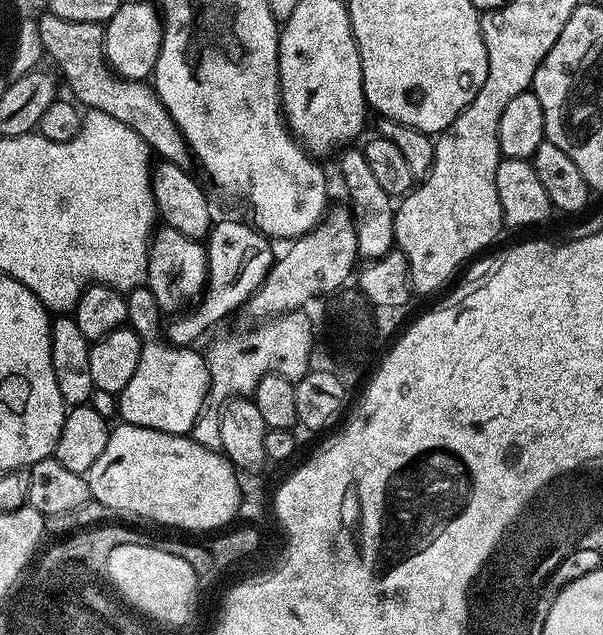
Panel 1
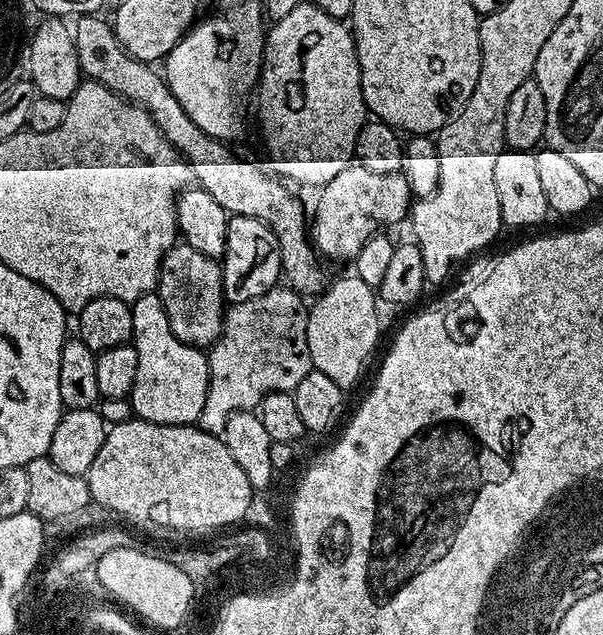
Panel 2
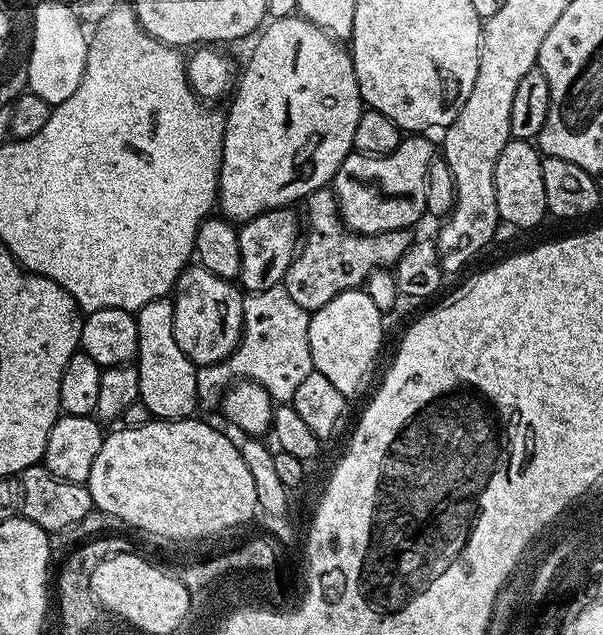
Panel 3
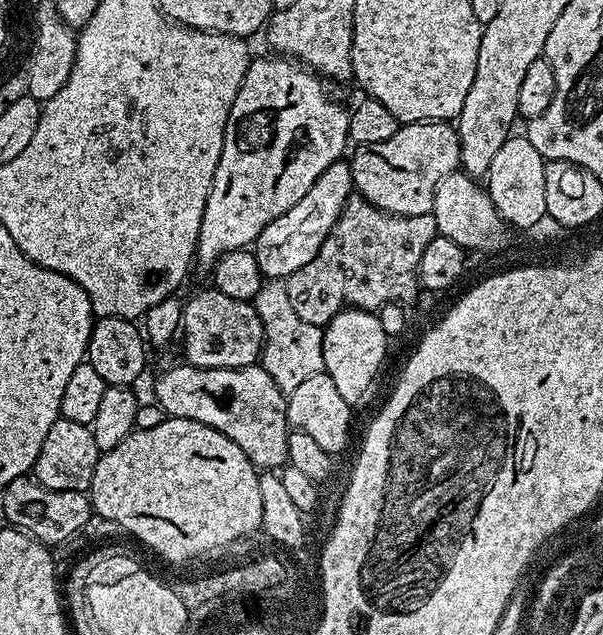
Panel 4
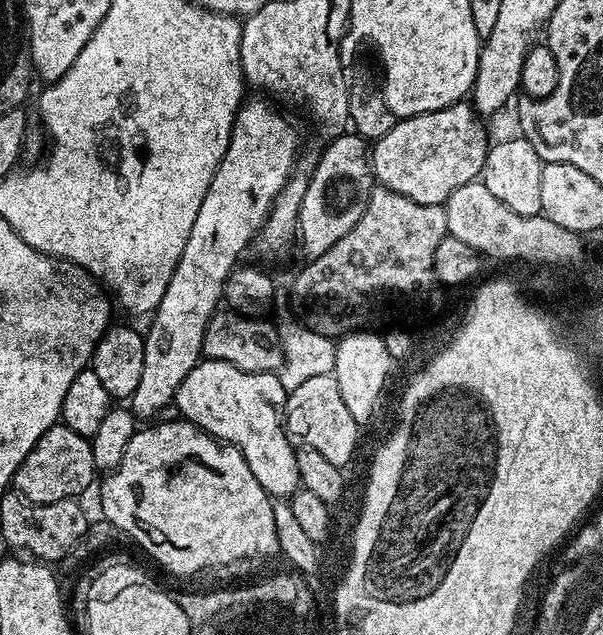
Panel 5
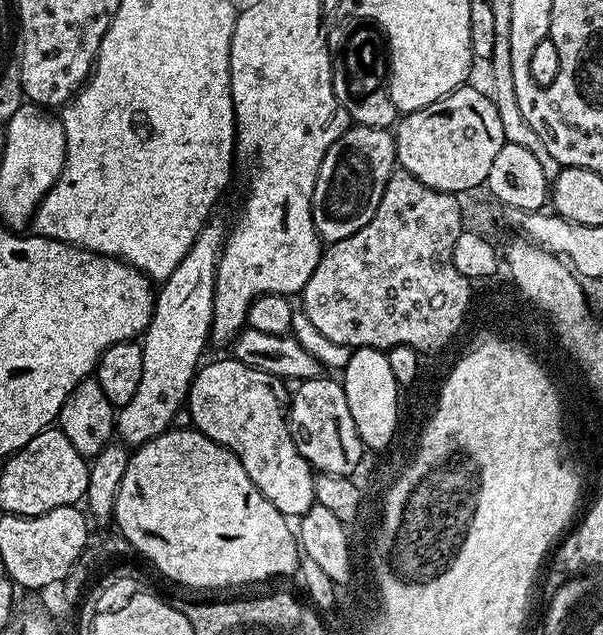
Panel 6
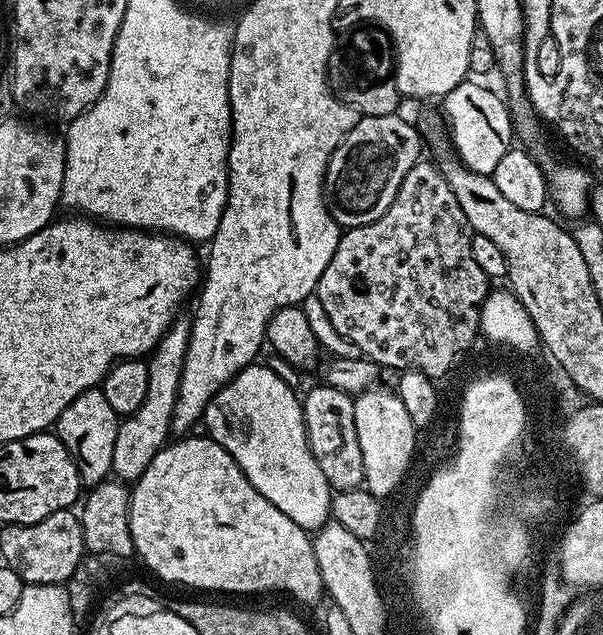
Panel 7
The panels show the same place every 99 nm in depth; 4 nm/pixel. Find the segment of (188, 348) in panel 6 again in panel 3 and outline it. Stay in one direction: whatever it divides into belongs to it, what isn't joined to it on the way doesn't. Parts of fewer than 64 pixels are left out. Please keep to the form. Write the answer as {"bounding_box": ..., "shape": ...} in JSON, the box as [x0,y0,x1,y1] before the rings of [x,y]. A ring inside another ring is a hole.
{"bounding_box":[218,14,366,222],"shape":[[[299,14],[278,18],[277,20],[269,19],[263,25],[262,31],[255,37],[255,40],[256,45],[253,46],[252,53],[248,56],[248,65],[245,66],[244,73],[241,76],[239,73],[238,79],[235,81],[234,91],[230,96],[232,105],[226,108],[224,118],[224,149],[222,150],[222,162],[220,163],[218,208],[221,208],[224,211],[221,213],[233,222],[253,220],[255,216],[261,216],[272,208],[287,208],[295,205],[295,200],[297,202],[303,201],[314,190],[331,185],[333,178],[336,177],[338,166],[342,166],[344,159],[354,151],[352,147],[354,130],[358,127],[358,118],[366,110],[364,101],[360,99],[358,78],[354,74],[351,51],[335,36],[325,32],[314,22],[304,19]]]}

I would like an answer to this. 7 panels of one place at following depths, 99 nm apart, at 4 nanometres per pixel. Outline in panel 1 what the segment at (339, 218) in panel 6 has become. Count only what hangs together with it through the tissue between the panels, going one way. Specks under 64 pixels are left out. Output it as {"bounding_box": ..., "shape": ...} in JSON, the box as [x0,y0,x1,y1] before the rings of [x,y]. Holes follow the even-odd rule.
{"bounding_box":[167,219,274,346],"shape":[[[217,219],[208,231],[206,249],[208,258],[208,282],[194,310],[185,310],[173,315],[167,321],[167,343],[192,346],[203,332],[208,332],[212,324],[227,318],[231,312],[245,307],[248,299],[262,286],[266,274],[274,263],[273,241],[253,228],[251,223],[240,220]]]}

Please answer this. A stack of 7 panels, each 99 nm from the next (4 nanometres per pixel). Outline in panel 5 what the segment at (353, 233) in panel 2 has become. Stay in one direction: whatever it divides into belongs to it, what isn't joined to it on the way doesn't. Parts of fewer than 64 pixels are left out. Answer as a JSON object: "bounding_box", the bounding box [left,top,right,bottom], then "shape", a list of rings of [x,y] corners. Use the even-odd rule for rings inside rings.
{"bounding_box":[371,102,490,204],"shape":[[[468,102],[397,119],[390,134],[371,145],[373,177],[383,187],[414,202],[443,204],[458,186],[466,186],[484,171],[490,139],[483,123],[485,121]]]}

